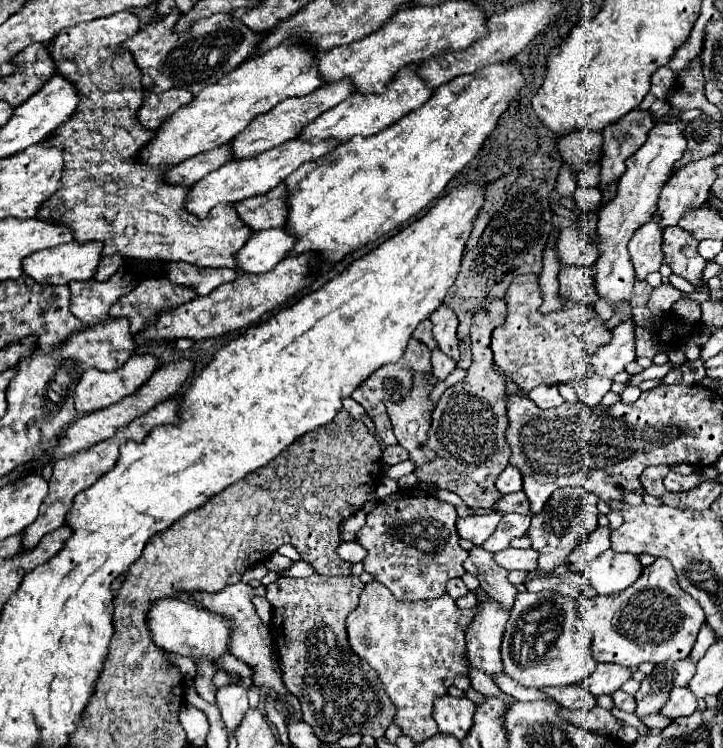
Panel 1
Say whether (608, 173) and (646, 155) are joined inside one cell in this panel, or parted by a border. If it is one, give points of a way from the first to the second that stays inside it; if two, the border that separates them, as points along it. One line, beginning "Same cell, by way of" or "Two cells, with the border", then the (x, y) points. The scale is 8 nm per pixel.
Two cells, with the border (617, 181), (624, 174), (625, 162), (646, 142), (648, 133), (657, 122)

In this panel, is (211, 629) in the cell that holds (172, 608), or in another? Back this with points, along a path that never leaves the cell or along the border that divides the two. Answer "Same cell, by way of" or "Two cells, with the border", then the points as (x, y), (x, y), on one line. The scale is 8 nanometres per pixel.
Same cell, by way of (190, 624)

